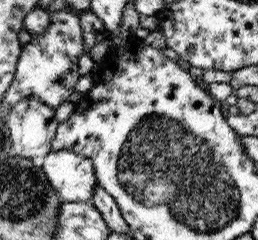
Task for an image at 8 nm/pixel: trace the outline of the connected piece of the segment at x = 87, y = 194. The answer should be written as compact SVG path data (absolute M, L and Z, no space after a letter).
M59 149L49 150L38 163L60 202L90 201L96 177L88 158Z

